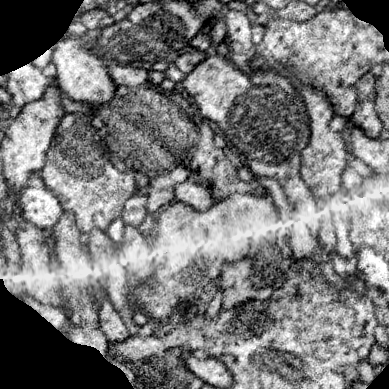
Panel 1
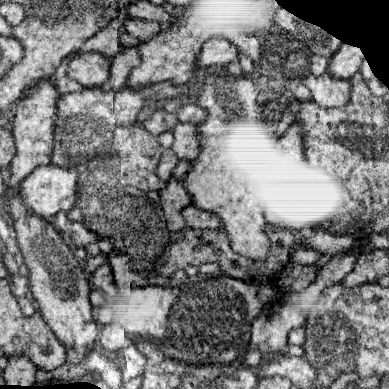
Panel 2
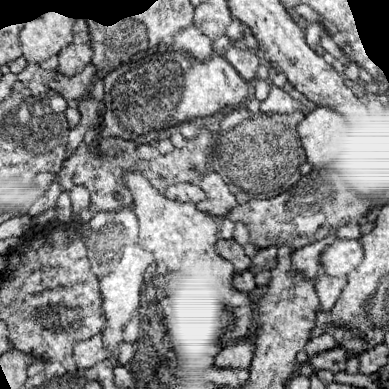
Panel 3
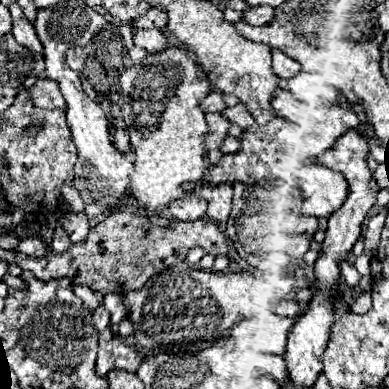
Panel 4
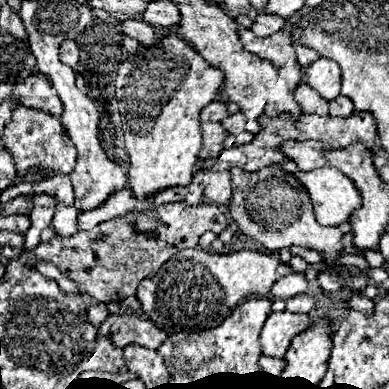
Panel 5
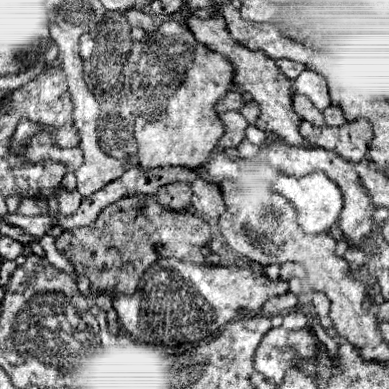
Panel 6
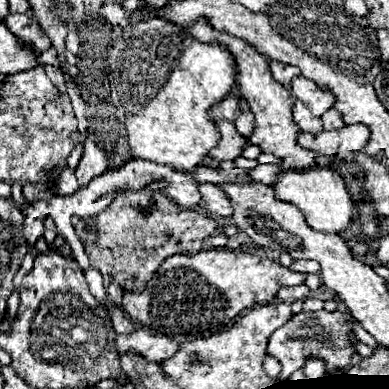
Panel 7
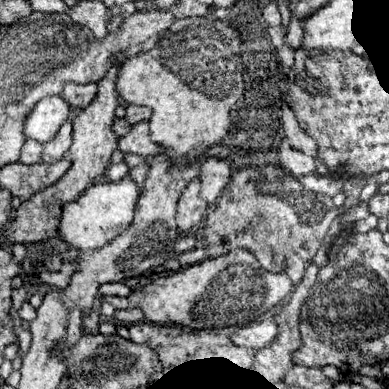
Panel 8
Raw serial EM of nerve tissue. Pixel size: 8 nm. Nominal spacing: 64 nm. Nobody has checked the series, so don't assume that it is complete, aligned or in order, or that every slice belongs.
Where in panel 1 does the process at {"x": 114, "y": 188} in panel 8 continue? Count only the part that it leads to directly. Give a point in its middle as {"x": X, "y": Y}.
{"x": 81, "y": 73}

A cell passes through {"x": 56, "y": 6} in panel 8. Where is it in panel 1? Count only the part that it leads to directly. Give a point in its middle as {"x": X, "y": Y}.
{"x": 55, "y": 319}

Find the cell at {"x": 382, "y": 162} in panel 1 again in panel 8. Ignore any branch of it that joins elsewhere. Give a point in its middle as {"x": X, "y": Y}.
{"x": 259, "y": 334}

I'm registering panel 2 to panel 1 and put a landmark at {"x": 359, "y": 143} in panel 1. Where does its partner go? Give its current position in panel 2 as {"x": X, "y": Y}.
{"x": 286, "y": 369}

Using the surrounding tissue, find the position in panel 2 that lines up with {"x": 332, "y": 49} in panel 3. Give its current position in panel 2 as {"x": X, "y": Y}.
{"x": 10, "y": 260}

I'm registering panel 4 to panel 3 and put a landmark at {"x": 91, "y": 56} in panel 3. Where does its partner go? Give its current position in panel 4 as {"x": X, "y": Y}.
{"x": 134, "y": 377}

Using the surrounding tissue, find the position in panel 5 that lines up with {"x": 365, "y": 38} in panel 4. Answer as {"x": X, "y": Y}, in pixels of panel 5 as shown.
{"x": 376, "y": 42}

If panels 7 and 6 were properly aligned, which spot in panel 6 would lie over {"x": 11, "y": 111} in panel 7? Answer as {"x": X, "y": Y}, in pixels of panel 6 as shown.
{"x": 8, "y": 131}

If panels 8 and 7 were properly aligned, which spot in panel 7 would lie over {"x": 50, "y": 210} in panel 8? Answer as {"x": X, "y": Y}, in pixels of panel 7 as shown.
{"x": 349, "y": 177}

